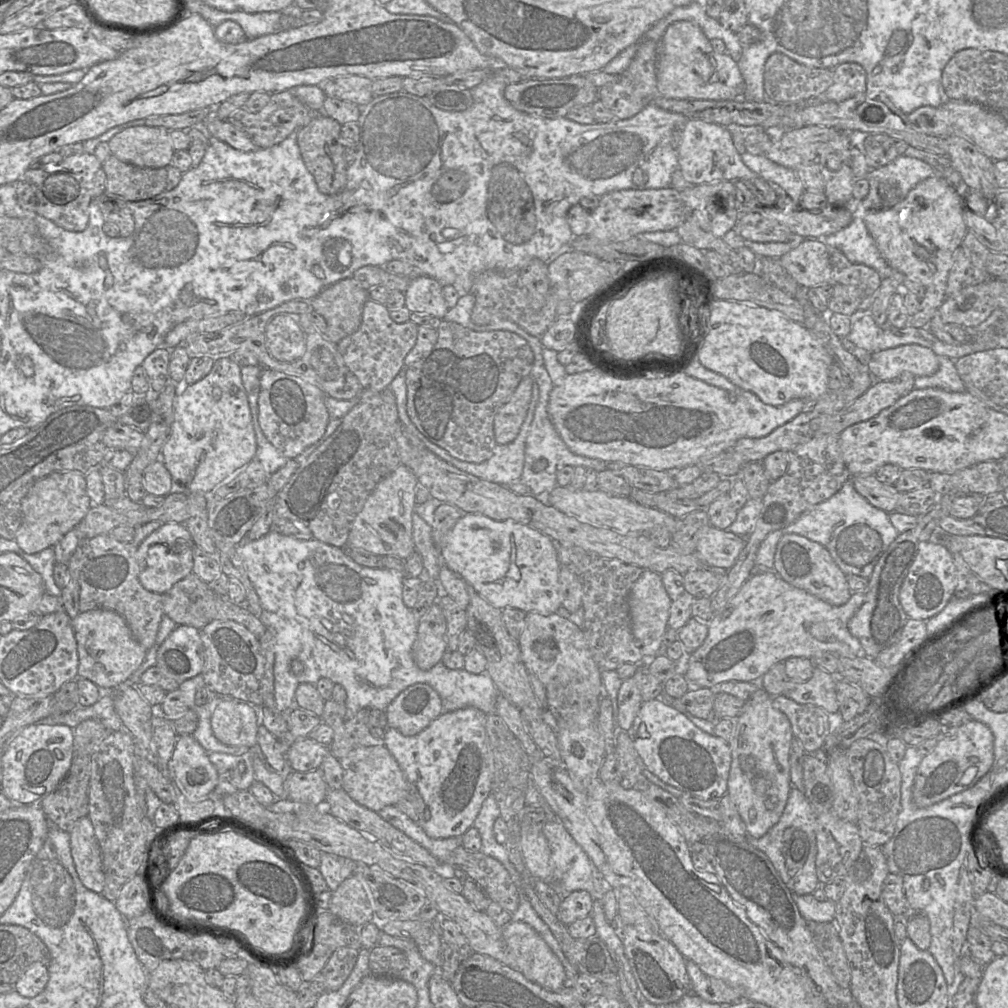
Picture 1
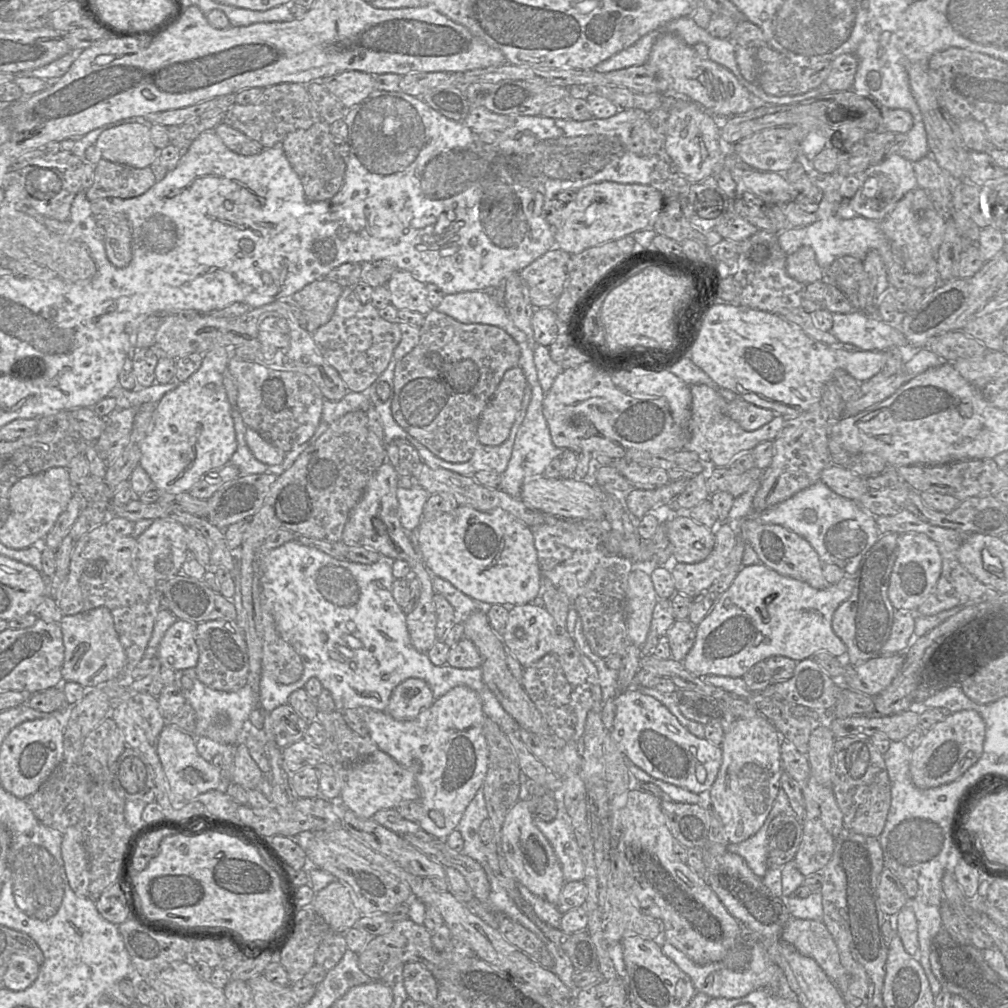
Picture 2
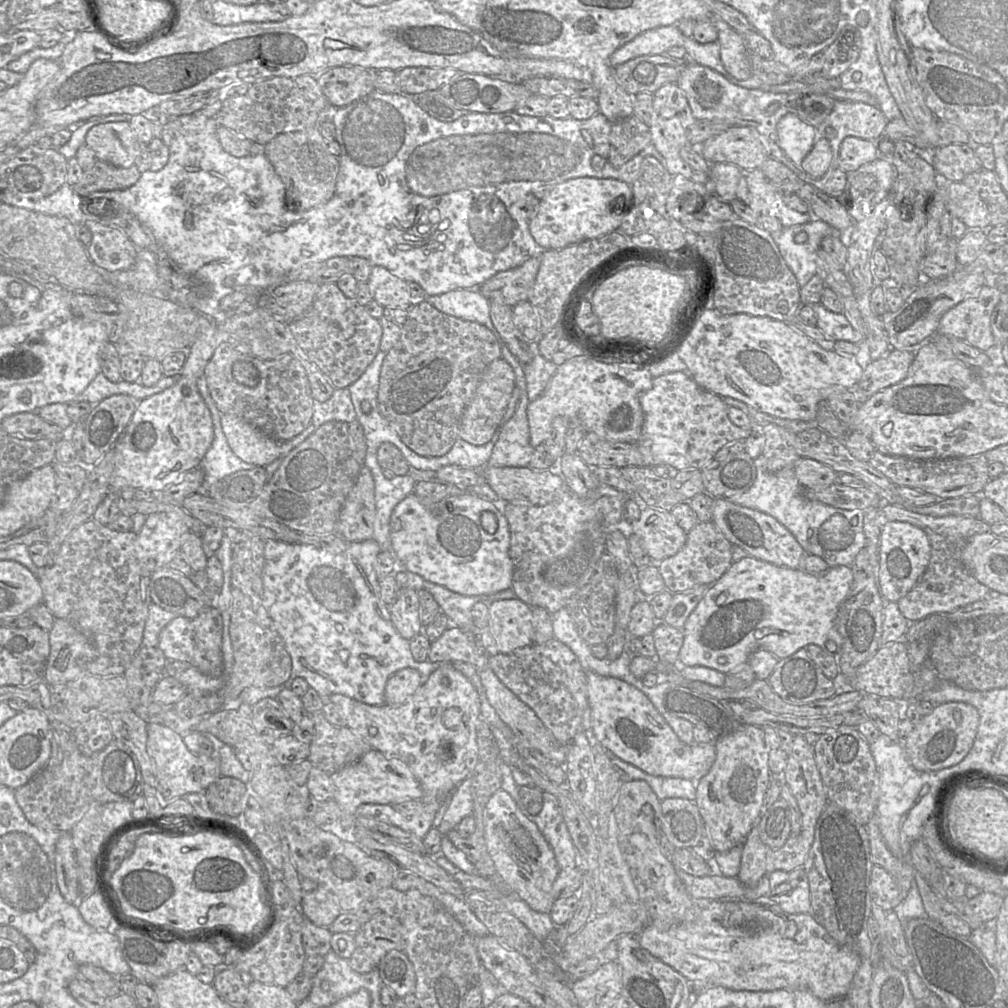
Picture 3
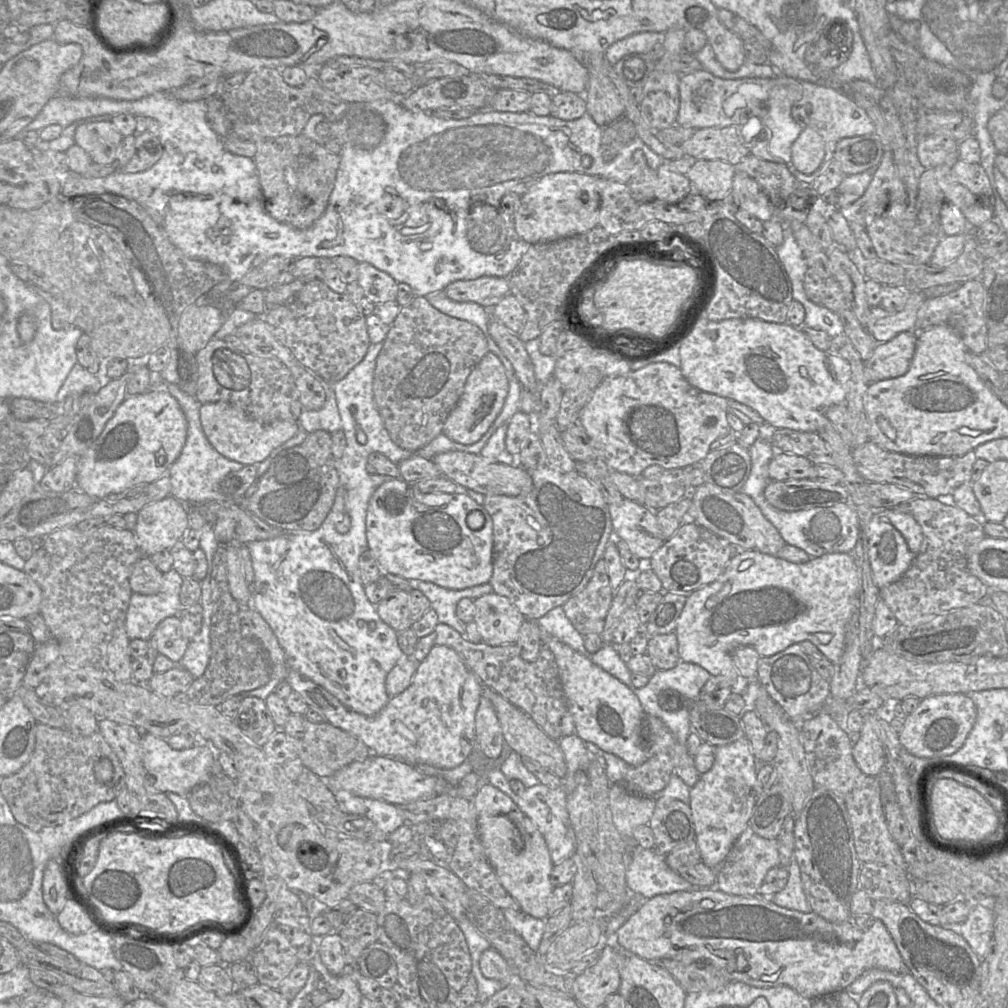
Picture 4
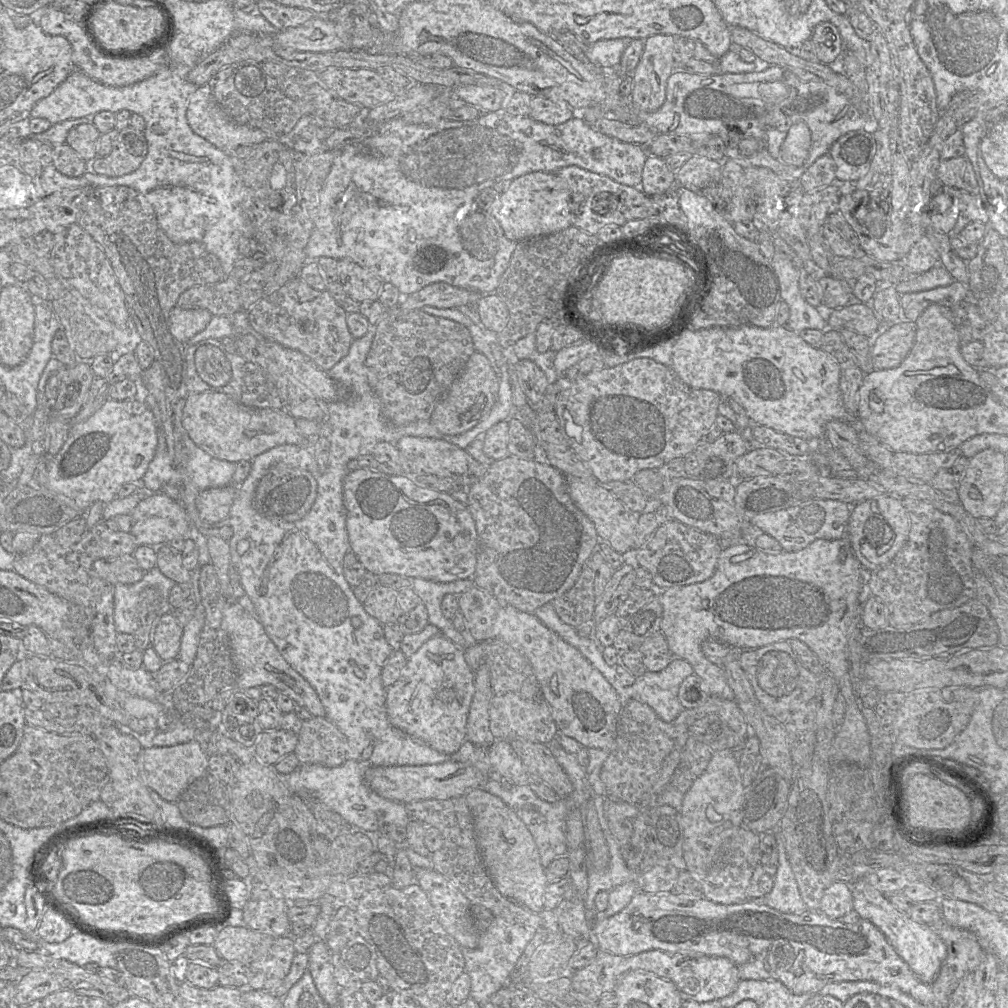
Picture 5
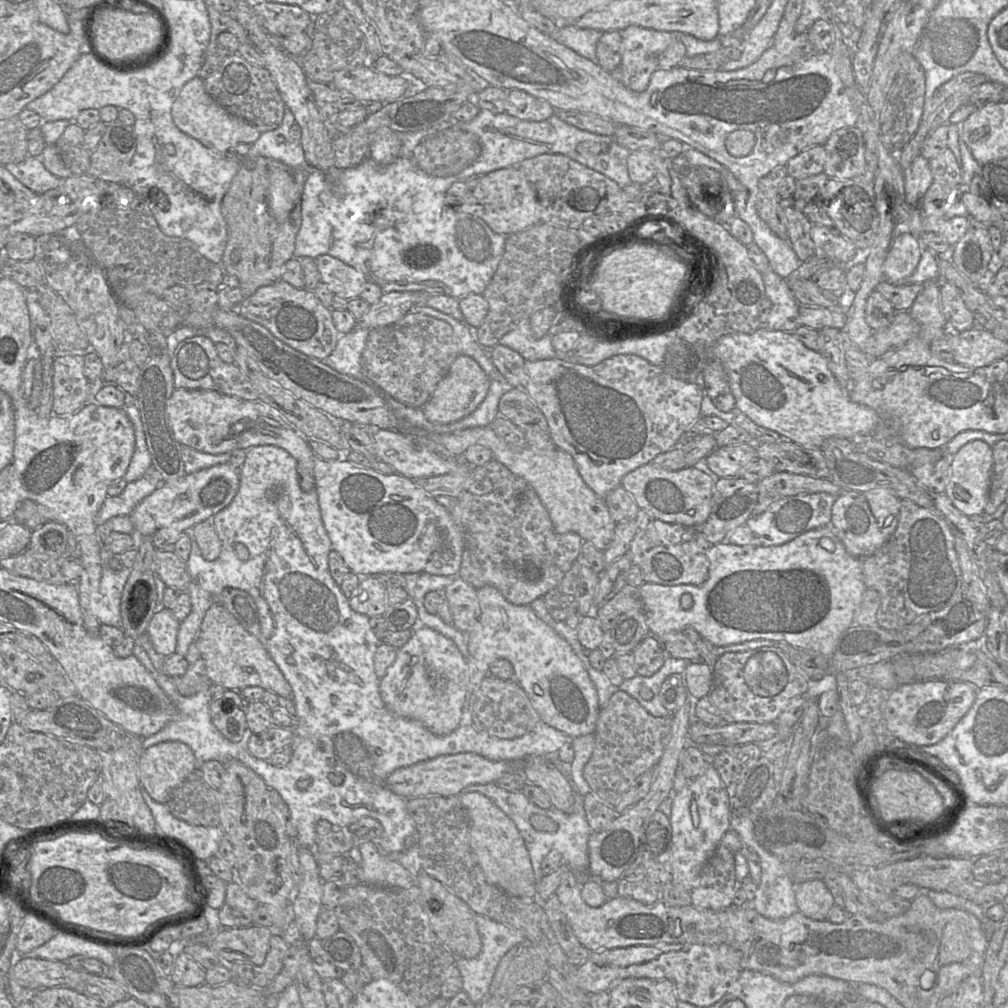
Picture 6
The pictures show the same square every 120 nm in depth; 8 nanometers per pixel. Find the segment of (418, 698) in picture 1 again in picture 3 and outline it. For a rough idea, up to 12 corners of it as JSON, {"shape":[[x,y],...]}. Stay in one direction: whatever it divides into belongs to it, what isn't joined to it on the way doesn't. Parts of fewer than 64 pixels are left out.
{"shape":[[403,668],[386,682],[385,702],[400,705],[421,686],[413,668]]}

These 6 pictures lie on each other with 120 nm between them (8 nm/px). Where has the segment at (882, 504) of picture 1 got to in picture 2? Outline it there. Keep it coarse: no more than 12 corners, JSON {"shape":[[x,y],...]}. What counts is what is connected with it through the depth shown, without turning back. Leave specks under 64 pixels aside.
{"shape":[[837,465],[821,481],[838,495],[859,502],[868,490],[864,477]]}

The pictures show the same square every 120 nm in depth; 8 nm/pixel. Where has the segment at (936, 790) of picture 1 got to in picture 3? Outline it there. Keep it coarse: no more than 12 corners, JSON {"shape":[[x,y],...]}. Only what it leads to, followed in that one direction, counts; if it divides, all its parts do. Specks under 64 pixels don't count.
{"shape":[[965,702],[936,705],[904,740],[911,765],[961,762],[979,725]]}

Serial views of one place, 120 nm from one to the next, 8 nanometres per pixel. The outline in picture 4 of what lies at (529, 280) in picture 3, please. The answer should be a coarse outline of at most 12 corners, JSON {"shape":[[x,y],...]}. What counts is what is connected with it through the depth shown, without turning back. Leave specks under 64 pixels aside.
{"shape":[[507,277],[452,282],[443,292],[457,302],[493,308],[509,294]]}

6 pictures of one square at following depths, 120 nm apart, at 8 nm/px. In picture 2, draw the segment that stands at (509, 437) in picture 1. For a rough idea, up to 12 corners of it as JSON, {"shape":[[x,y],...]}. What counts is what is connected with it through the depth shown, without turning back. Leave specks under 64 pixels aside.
{"shape":[[519,366],[505,372],[481,414],[477,437],[507,440],[527,384]]}

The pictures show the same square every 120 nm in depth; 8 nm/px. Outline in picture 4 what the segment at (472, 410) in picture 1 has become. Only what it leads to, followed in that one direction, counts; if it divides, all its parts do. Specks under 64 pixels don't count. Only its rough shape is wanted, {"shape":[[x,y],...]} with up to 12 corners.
{"shape":[[426,297],[382,343],[374,402],[415,453],[442,434],[488,352]]}

